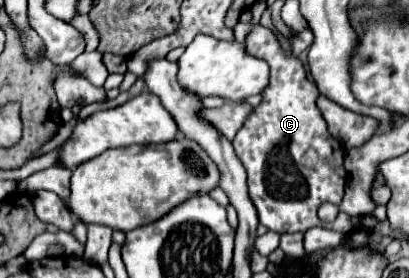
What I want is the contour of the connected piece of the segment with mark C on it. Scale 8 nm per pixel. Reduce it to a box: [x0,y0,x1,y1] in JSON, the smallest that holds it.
[233,25,377,235]

